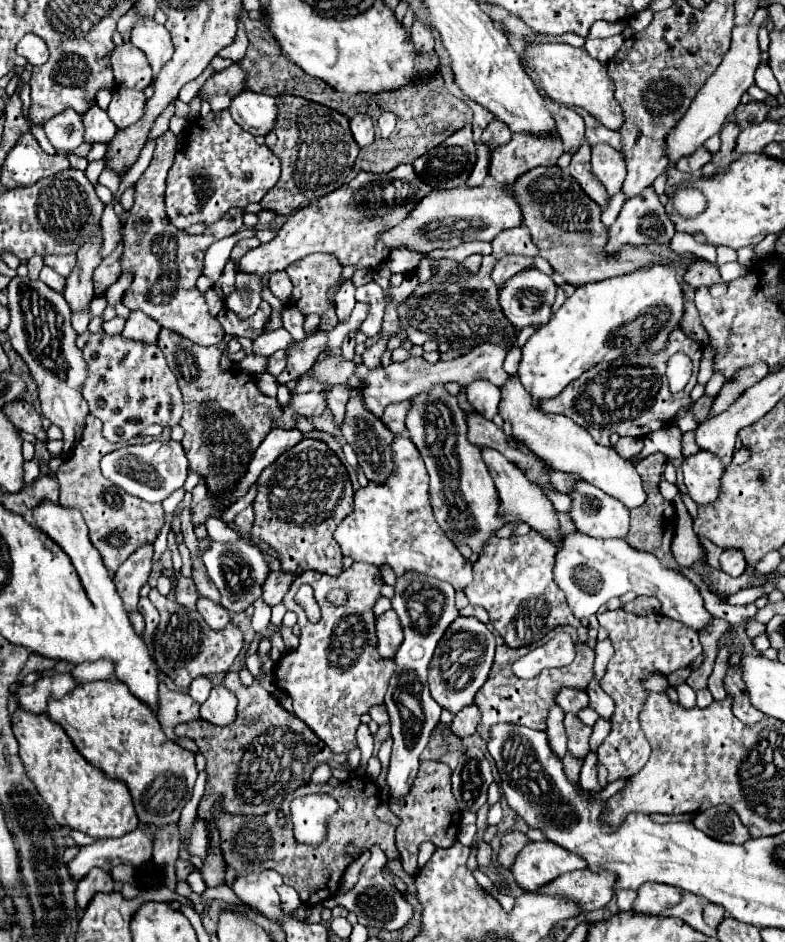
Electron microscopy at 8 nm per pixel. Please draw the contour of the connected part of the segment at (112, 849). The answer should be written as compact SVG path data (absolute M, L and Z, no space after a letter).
M137 828L123 838L97 840L89 846L83 846L67 866L69 874L73 874L73 878L79 882L85 878L85 874L89 874L91 868L101 868L105 872L111 872L111 868L117 864L129 864L137 868L151 858L151 852L153 836L147 836L141 828Z

